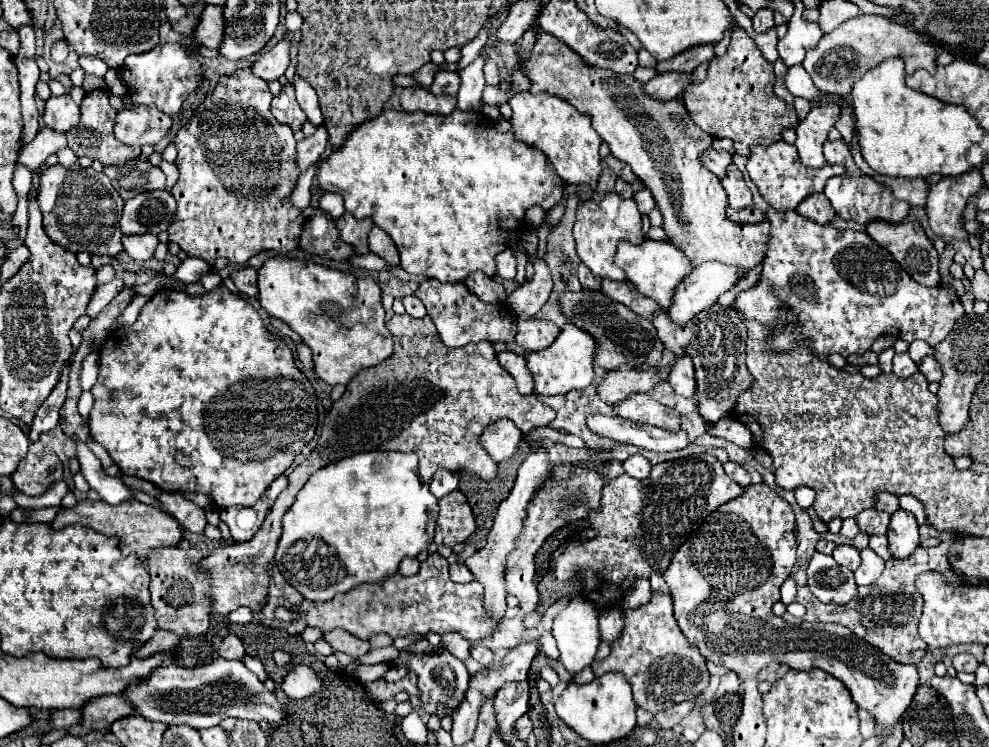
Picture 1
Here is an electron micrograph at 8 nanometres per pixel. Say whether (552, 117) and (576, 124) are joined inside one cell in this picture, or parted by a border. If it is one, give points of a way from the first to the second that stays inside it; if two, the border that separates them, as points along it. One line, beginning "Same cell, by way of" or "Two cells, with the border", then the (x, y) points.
Same cell, by way of (562, 124)

